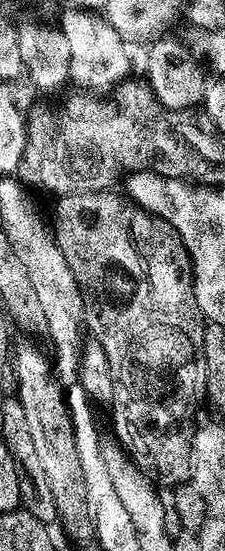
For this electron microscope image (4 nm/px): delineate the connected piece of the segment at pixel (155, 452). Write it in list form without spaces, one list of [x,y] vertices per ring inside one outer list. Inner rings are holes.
[[[113,189],[88,192],[87,194],[64,195],[57,199],[54,210],[56,220],[56,241],[60,252],[68,260],[68,268],[72,268],[72,276],[76,276],[76,284],[82,293],[82,308],[84,311],[84,326],[89,337],[95,338],[104,348],[104,356],[108,356],[108,372],[112,374],[112,392],[114,401],[114,434],[119,446],[126,451],[131,462],[147,476],[153,476],[159,483],[182,484],[187,481],[190,472],[190,405],[193,402],[203,401],[206,388],[206,369],[202,366],[198,357],[202,345],[203,319],[198,308],[194,304],[192,293],[192,278],[188,273],[188,255],[186,247],[182,245],[182,239],[174,233],[170,223],[163,218],[156,218],[149,210],[135,206],[125,193],[116,194]]]

